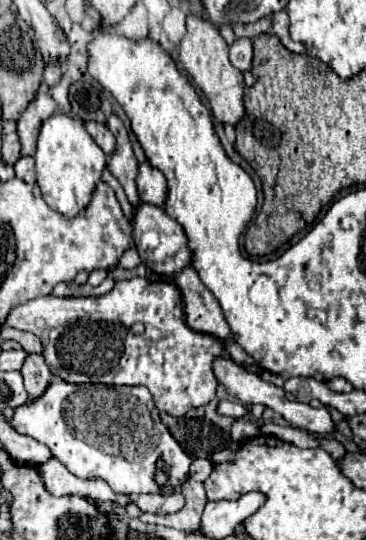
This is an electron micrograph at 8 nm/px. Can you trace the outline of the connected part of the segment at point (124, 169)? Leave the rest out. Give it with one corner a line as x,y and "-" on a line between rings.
117,114
109,116
107,128
115,134
115,152
111,154
111,158
107,162
107,168
121,182
121,186
125,188
125,194
127,194
129,202
133,206
137,206
139,204
137,186
135,186
135,178
137,178
137,158
133,154
129,134
127,134
127,130
125,130
125,126
119,120

